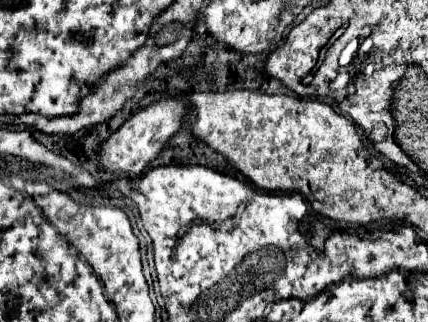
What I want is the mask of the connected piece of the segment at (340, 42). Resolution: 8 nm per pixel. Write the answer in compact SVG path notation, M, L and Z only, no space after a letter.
M341 36L326 53L326 58L321 68L315 74L314 77L327 77L328 83L335 79L337 75L338 59L342 50L346 46L346 36Z

